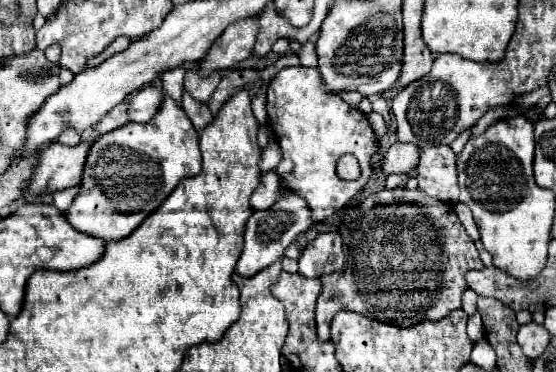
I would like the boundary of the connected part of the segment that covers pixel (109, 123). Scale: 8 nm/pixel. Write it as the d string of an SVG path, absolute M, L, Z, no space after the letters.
M125 97L125 101L121 101L117 107L113 107L113 111L107 113L105 119L101 119L97 125L95 125L95 131L97 133L109 133L117 127L123 127L125 123L129 123L129 115L127 115L127 109L129 109L129 101L131 97Z

